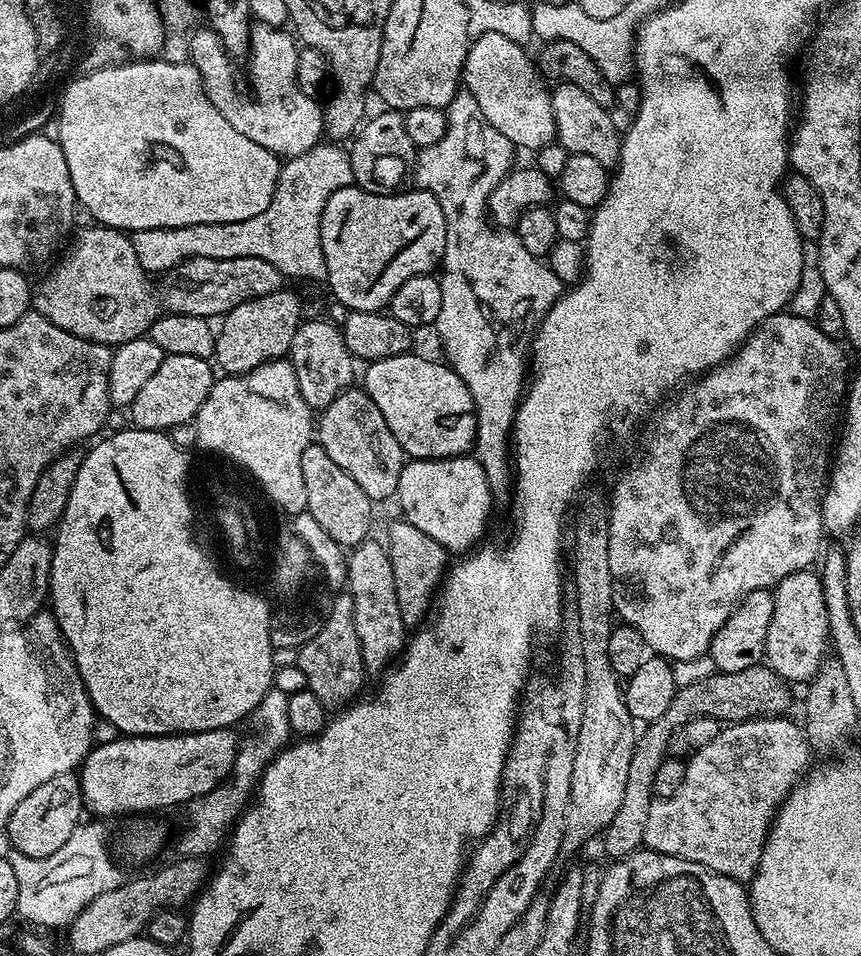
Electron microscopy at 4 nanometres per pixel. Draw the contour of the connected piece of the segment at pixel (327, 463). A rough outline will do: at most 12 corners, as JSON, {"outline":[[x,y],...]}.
{"outline":[[319,442],[302,450],[306,511],[341,549],[369,539],[373,500]]}

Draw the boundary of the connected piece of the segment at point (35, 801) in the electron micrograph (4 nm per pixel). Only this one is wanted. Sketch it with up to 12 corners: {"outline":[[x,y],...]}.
{"outline":[[75,771],[42,782],[10,814],[12,848],[50,858],[86,812]]}

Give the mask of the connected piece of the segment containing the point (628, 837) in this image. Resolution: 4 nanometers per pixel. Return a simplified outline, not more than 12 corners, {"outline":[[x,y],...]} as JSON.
{"outline":[[766,664],[677,689],[637,735],[622,803],[600,840],[609,859],[643,845],[655,773],[696,716],[785,715],[789,685]]}

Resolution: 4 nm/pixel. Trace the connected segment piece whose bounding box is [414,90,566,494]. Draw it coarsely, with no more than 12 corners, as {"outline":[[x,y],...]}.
{"outline":[[467,90],[414,180],[446,218],[434,331],[514,484],[530,341],[566,286],[488,199],[514,145]]}

